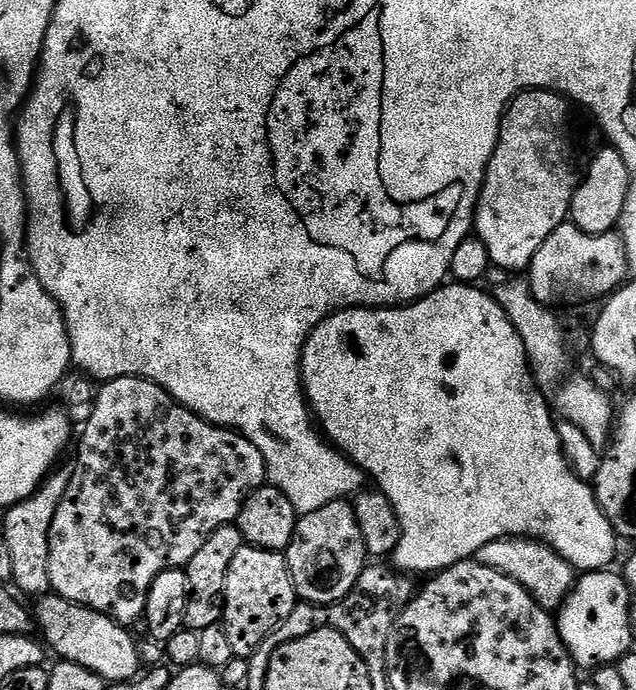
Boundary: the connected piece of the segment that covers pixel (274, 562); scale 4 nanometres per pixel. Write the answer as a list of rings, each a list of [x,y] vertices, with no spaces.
[[[245,546],[234,554],[234,562],[230,562],[230,570],[226,574],[226,590],[224,591],[224,619],[226,639],[230,642],[237,658],[250,658],[258,650],[258,646],[273,632],[278,625],[286,622],[296,609],[298,597],[292,575],[288,569],[288,558],[284,552],[271,552],[265,548]]]

